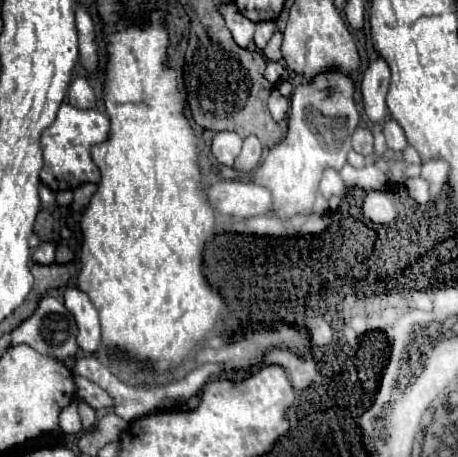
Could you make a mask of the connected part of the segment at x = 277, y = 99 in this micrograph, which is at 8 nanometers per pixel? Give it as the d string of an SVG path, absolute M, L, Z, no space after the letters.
M274 89L271 92L270 99L268 99L268 109L276 121L282 121L286 117L286 111L288 111L288 99L282 97L278 89Z

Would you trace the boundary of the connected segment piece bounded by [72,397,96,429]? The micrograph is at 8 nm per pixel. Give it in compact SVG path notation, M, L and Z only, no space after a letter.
M76 397L72 403L78 407L78 413L80 413L80 419L82 419L84 429L92 429L94 423L96 423L96 413L94 413L94 409L92 409L90 405L86 405L84 401L80 401L78 397Z

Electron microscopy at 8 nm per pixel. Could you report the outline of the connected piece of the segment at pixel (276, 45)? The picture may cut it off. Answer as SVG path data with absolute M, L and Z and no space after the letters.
M276 31L270 41L268 41L268 45L266 45L266 49L264 49L264 55L266 55L270 61L280 61L280 59L282 59L281 44L282 33Z

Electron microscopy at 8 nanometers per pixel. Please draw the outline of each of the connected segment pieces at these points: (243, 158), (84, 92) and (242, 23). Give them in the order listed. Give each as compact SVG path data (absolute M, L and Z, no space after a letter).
M248 135L244 139L244 145L242 145L242 151L234 163L234 167L242 173L250 173L254 171L258 165L260 165L260 159L262 159L262 145L258 141L256 135Z
M76 77L68 89L68 101L78 109L90 109L96 105L94 91L86 77Z
M234 3L232 5L222 5L222 15L224 15L224 21L226 21L234 41L240 47L250 47L252 35L254 35L254 23L250 19L246 19Z

